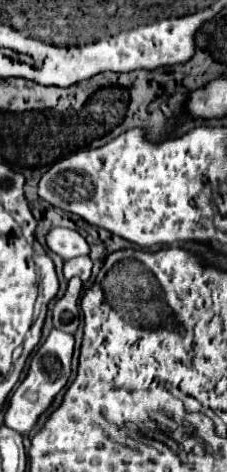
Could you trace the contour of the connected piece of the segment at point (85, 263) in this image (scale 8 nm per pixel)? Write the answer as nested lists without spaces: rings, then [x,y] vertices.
[[[75,257],[71,261],[65,261],[63,275],[65,275],[67,281],[71,277],[79,277],[79,279],[83,279],[83,283],[87,283],[89,277],[91,277],[91,269],[93,269],[91,257]]]

